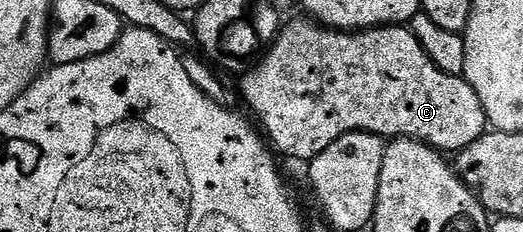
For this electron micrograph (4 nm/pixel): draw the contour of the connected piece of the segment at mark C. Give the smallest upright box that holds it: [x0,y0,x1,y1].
[242,17,489,160]

